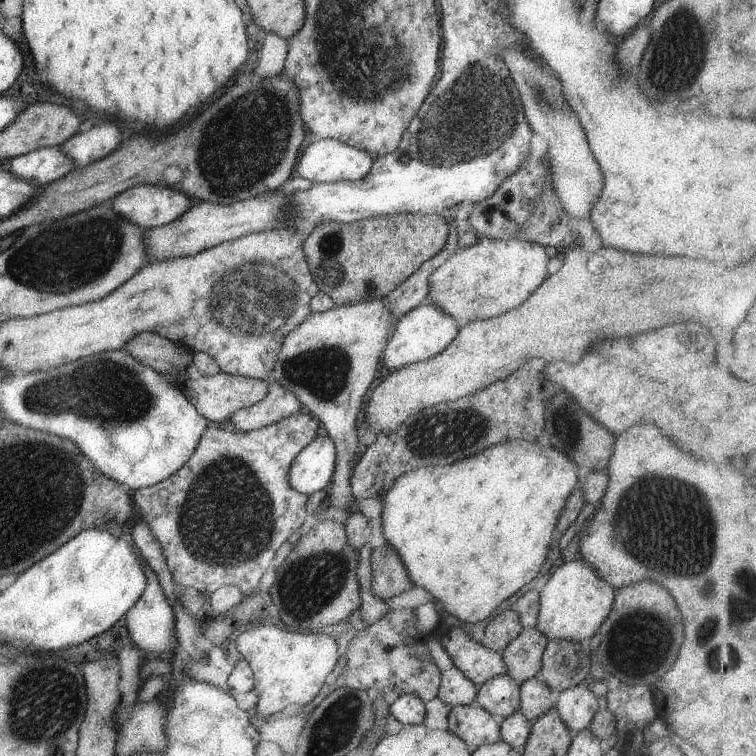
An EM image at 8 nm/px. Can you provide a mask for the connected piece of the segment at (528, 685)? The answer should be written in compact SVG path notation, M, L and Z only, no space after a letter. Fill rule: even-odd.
M531 677L522 682L518 694L518 710L527 720L533 722L544 712L552 708L549 688L539 677Z

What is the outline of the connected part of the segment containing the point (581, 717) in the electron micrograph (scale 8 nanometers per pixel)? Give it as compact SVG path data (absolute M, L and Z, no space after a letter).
M581 684L562 690L556 698L553 708L573 734L588 726L600 701L584 684Z

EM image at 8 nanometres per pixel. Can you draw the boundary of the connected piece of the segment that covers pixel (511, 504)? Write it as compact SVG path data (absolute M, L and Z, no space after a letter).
M505 439L475 456L465 457L464 459L453 462L448 465L427 465L424 467L415 467L403 474L400 474L389 487L389 490L382 494L382 513L381 532L382 536L389 546L396 550L401 562L405 565L408 577L411 582L421 586L428 594L429 599L439 600L444 606L444 610L451 616L454 616L461 622L475 624L485 620L497 606L512 594L515 594L521 586L525 586L530 580L537 576L541 570L541 564L545 560L548 548L552 542L552 532L559 513L565 504L572 488L576 485L577 466L562 452L547 445L545 441L523 442L523 440Z

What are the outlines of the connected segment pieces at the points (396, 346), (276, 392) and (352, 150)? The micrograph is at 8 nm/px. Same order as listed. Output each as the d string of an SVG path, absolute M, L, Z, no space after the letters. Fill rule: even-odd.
M425 302L414 306L402 314L393 326L391 336L381 354L380 365L389 370L397 370L408 364L427 360L441 352L453 340L458 328L456 320L437 307Z
M269 381L265 398L250 407L237 410L229 416L229 421L238 431L249 432L276 423L300 408L302 404L296 396L279 383Z
M325 137L303 150L295 174L312 183L359 180L370 171L372 162L365 151Z

